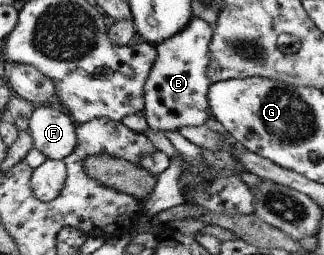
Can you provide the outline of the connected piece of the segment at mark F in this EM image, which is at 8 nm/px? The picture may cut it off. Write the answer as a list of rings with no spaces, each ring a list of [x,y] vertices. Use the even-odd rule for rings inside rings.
[[[36,107],[29,119],[29,131],[34,147],[47,158],[62,160],[77,144],[76,123],[61,107]]]

